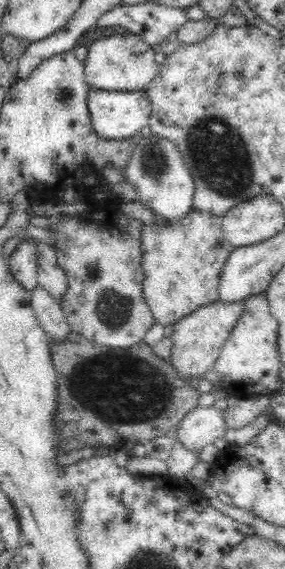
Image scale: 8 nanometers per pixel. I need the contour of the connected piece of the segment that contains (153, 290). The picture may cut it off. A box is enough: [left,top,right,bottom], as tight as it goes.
[142,208,234,326]

